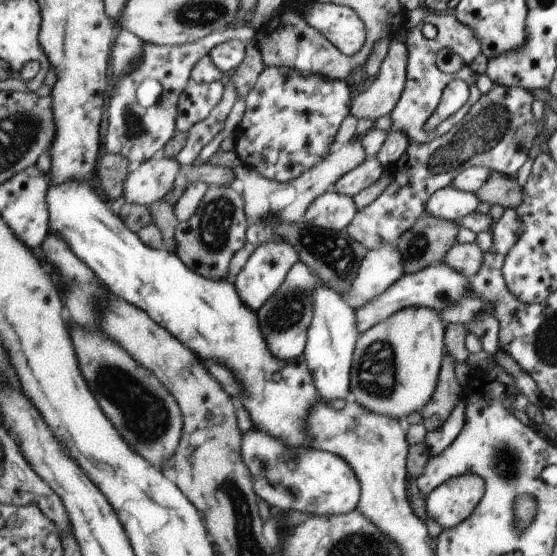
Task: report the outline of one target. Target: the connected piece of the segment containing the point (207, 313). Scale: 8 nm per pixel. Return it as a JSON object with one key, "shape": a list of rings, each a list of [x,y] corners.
{"shape":[[[69,181],[69,183],[63,183],[63,185],[51,185],[51,195],[47,195],[47,203],[49,203],[49,207],[51,207],[51,233],[59,231],[59,235],[63,235],[63,239],[67,239],[67,243],[71,243],[71,251],[75,251],[75,255],[79,255],[79,259],[83,259],[83,263],[87,263],[87,265],[99,275],[99,279],[101,279],[115,295],[119,295],[123,301],[127,301],[127,303],[131,303],[131,305],[135,305],[135,307],[146,311],[147,315],[150,315],[151,319],[155,320],[155,323],[167,327],[177,339],[183,339],[183,343],[186,344],[187,347],[191,347],[191,349],[201,357],[201,360],[209,361],[209,359],[219,359],[219,361],[223,361],[223,363],[229,363],[229,367],[235,371],[235,375],[239,375],[239,381],[241,381],[243,387],[245,387],[243,403],[245,403],[245,407],[251,411],[253,421],[259,425],[259,429],[271,433],[271,435],[275,435],[275,437],[281,437],[293,453],[303,451],[303,447],[305,447],[303,443],[307,441],[307,435],[305,435],[305,431],[303,431],[303,425],[305,425],[303,417],[305,417],[305,413],[307,413],[307,407],[315,401],[315,397],[317,397],[317,402],[319,399],[317,389],[313,384],[313,375],[307,367],[306,362],[299,357],[295,360],[291,359],[283,363],[283,360],[277,359],[277,357],[271,353],[271,349],[269,345],[267,345],[266,336],[263,335],[262,324],[259,323],[258,311],[253,311],[251,307],[247,307],[247,303],[243,303],[242,296],[239,295],[238,288],[235,287],[234,283],[229,283],[226,279],[216,280],[207,278],[204,275],[199,275],[199,272],[193,271],[190,267],[187,267],[186,263],[183,263],[183,260],[178,256],[176,251],[167,251],[162,247],[149,247],[146,243],[143,243],[138,233],[131,231],[131,228],[127,227],[127,224],[120,215],[115,215],[115,211],[111,209],[110,203],[107,202],[108,200],[103,201],[103,197],[101,197],[101,195],[95,191],[95,187],[93,187],[91,183],[87,183],[87,181],[79,181],[79,183],[77,183],[77,181]]]}

